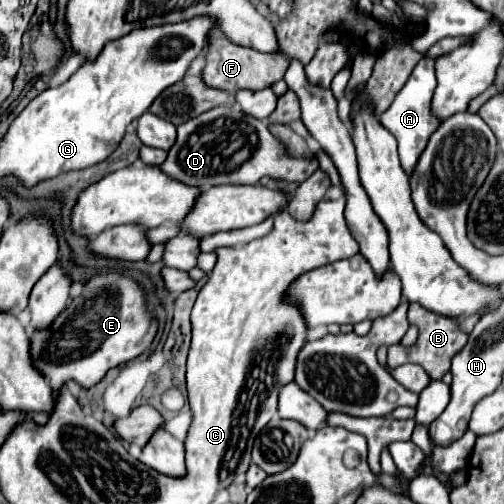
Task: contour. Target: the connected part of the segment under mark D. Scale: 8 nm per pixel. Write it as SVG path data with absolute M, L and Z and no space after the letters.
M218 105L178 127L176 143L168 149L168 157L158 169L188 187L208 189L224 183L256 185L264 175L302 183L318 169L318 161L286 157L282 143L268 131L264 121L246 117L238 105Z

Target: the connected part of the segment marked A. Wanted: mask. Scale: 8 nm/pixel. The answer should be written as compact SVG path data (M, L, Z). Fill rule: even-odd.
M424 57L420 59L420 63L414 67L410 79L406 81L406 85L400 89L400 93L396 95L396 99L392 101L392 105L378 117L378 121L396 137L398 141L398 151L400 151L400 161L404 165L406 173L412 173L420 153L424 151L424 145L428 143L428 137L438 129L440 121L436 121L436 117L432 117L430 113L430 99L432 93L436 89L436 77L434 77L434 59Z

